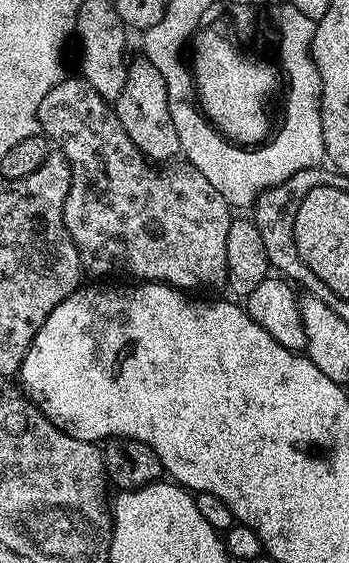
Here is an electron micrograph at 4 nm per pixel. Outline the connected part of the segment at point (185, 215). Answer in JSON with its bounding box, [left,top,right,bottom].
[38,75,232,291]

